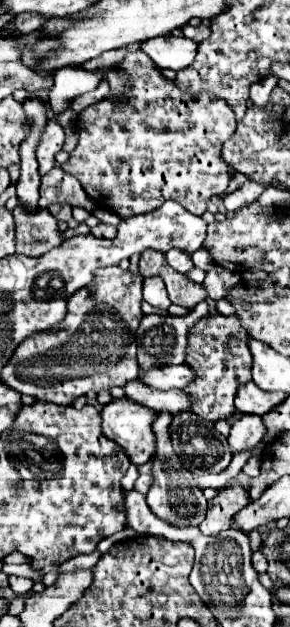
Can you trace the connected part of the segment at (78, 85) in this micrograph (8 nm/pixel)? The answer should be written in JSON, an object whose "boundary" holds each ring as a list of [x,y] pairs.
{"boundary":[[[72,66],[60,68],[54,74],[54,86],[50,88],[50,106],[54,110],[54,114],[60,114],[62,110],[66,110],[70,106],[70,102],[88,92],[94,90],[100,82],[102,74],[94,74],[94,72],[86,72],[82,68],[74,70]]]}

